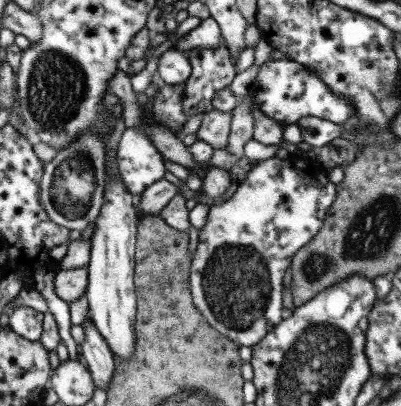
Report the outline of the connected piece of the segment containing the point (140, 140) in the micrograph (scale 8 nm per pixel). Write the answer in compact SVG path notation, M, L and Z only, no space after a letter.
M129 128L122 133L116 160L120 177L133 195L163 179L169 165L146 133Z

